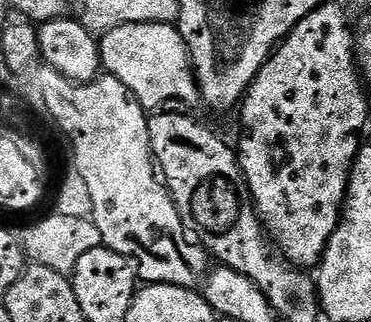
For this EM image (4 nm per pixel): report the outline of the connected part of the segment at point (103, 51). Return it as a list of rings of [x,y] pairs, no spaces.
[[[118,24],[113,30],[98,37],[99,62],[106,75],[117,78],[135,95],[135,100],[145,110],[159,110],[170,100],[184,100],[196,103],[199,89],[195,87],[195,74],[191,70],[191,59],[187,57],[187,47],[175,24]]]

